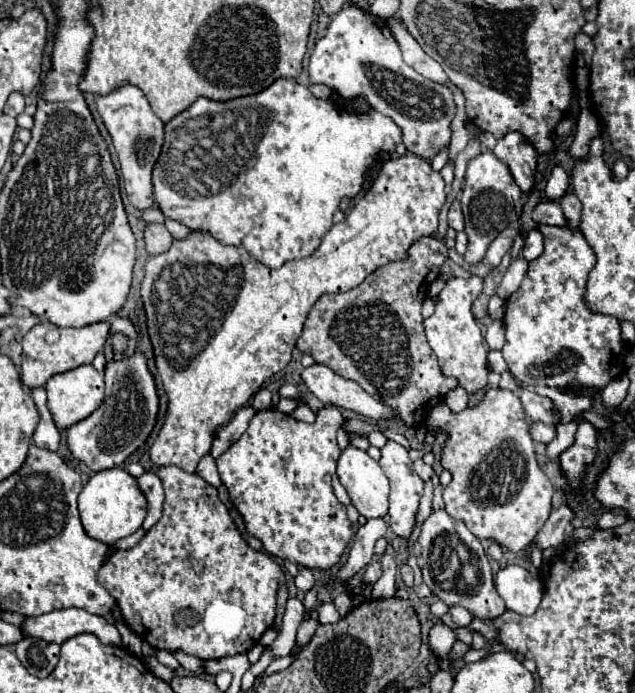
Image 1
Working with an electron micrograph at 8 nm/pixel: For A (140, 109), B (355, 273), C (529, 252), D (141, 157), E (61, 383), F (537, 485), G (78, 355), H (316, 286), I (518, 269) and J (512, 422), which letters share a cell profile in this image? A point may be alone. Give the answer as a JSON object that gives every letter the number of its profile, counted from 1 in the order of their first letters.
{"A":1,"B":2,"C":3,"D":1,"E":4,"F":5,"G":6,"H":2,"I":7,"J":5}

